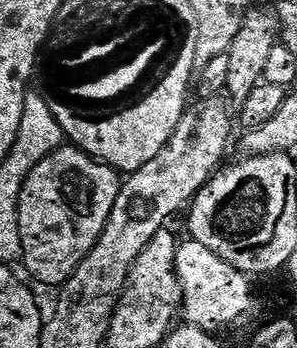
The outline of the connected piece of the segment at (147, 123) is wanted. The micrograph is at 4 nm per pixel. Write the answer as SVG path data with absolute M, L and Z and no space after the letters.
M185 46L185 58L181 58L181 62L177 62L177 70L169 74L169 82L165 82L165 86L161 86L161 90L157 90L157 94L153 94L145 106L137 106L137 110L129 110L129 114L121 114L121 118L93 122L93 118L85 118L85 114L73 114L73 110L65 110L57 98L49 98L47 108L51 108L55 120L59 120L59 128L63 128L66 139L72 145L84 154L90 154L94 160L128 176L143 168L147 160L155 160L155 156L163 152L167 140L171 140L179 120L185 115L194 78L195 50L193 46Z

